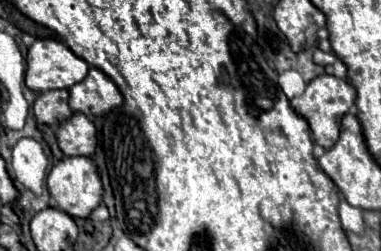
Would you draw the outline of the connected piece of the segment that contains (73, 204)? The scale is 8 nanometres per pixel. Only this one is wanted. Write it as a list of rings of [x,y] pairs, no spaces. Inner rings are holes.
[[[62,157],[48,173],[48,191],[72,217],[88,217],[102,203],[100,175],[90,157]]]

